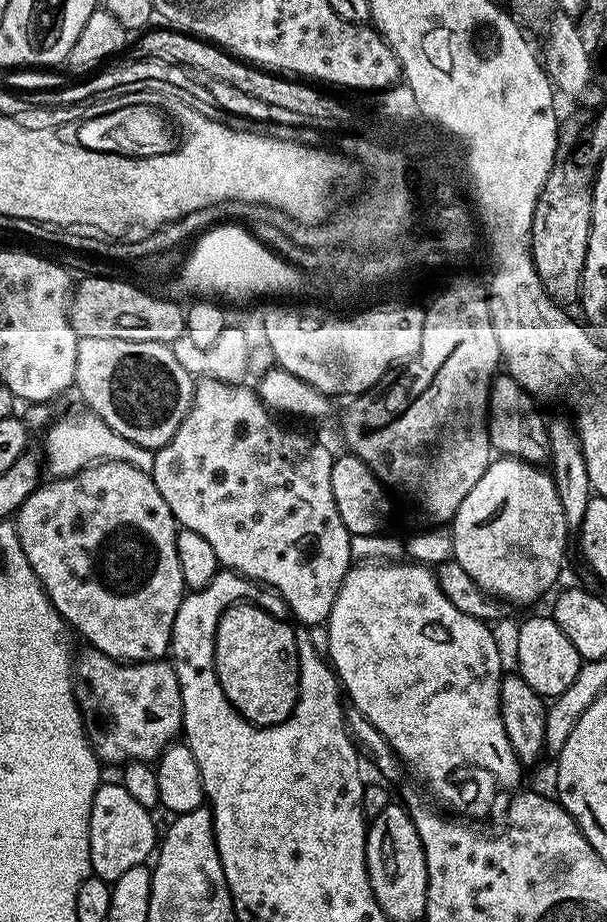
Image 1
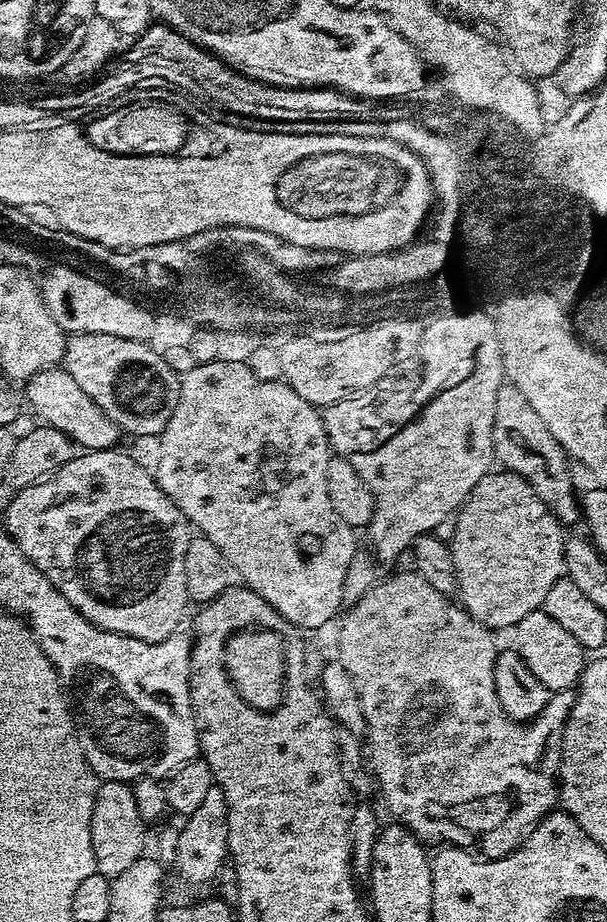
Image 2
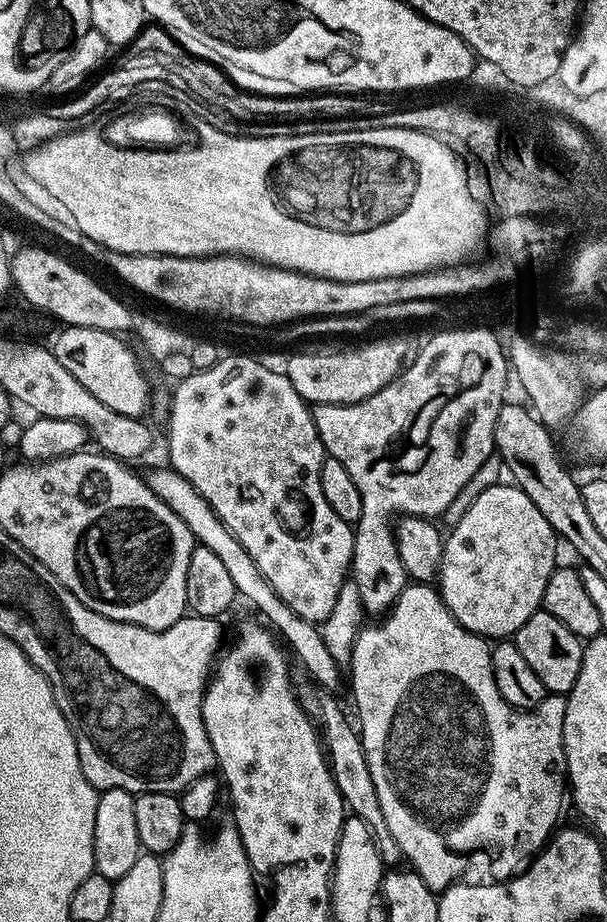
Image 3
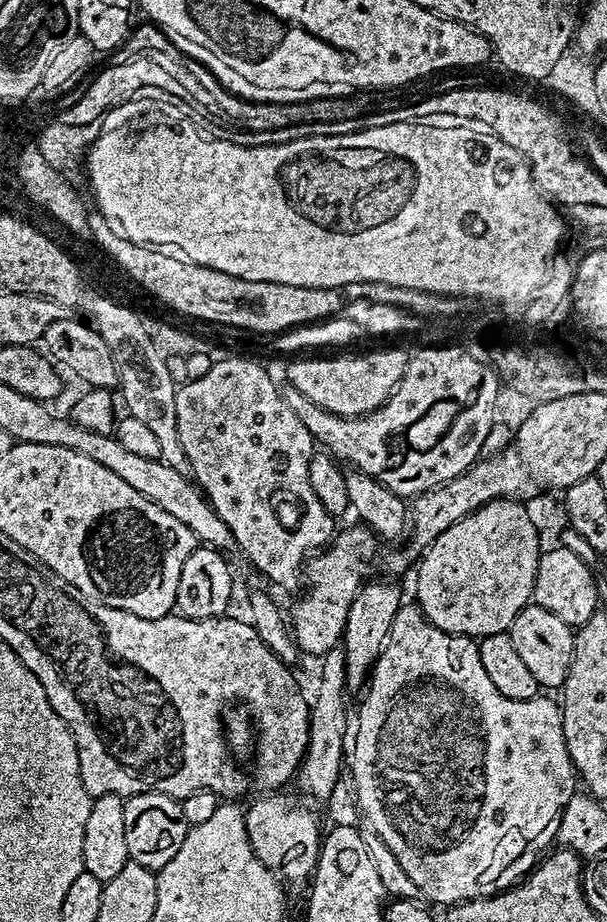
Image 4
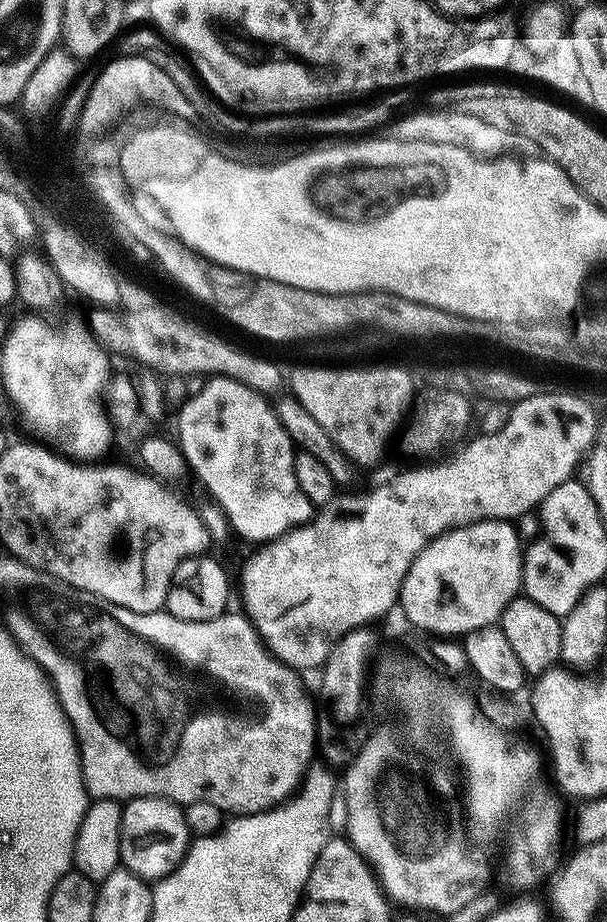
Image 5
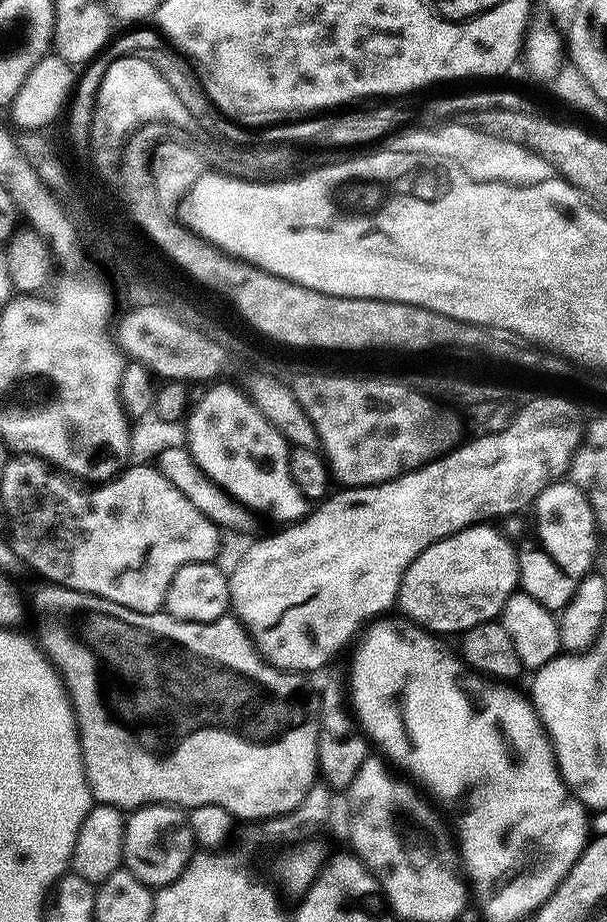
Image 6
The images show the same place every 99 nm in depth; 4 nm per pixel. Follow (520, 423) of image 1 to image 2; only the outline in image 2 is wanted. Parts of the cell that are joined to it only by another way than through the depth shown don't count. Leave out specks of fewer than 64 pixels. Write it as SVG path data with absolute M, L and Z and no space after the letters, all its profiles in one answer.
M505 382L502 387L498 390L498 402L494 406L494 442L492 443L492 451L494 453L495 459L498 461L499 467L501 469L513 472L514 474L518 474L521 478L523 478L527 484L529 484L534 490L534 494L538 494L538 498L548 507L550 511L554 513L557 520L560 521L561 525L569 526L568 524L572 524L577 519L578 521L582 516L582 504L578 499L578 492L576 496L576 488L572 485L572 472L568 469L568 464L570 465L570 458L567 454L562 450L562 446L558 442L558 438L554 438L554 434L550 434L550 430L546 430L546 425L542 423L542 418L538 415L535 410L530 407L530 402L525 398L522 394L522 390L518 390L513 386L513 384Z

